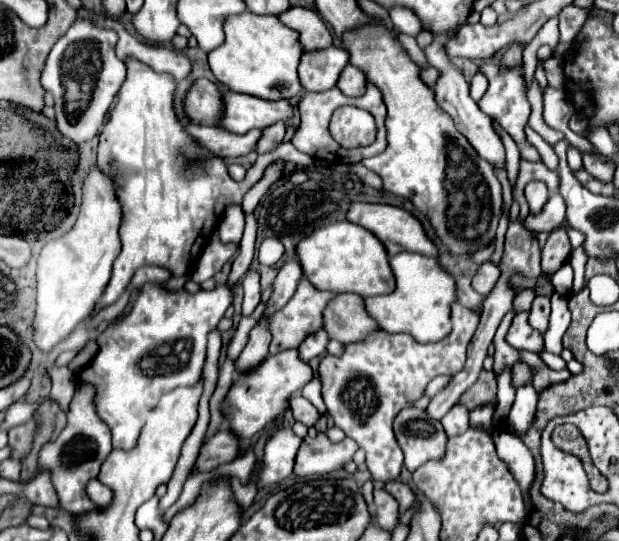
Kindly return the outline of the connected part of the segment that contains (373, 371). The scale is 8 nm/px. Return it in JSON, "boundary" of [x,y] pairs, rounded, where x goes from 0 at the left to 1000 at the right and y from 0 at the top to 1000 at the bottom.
{"boundary":[[[730,560],[730,612],[714,630],[704,634],[672,634],[662,619],[627,619],[624,612],[601,612],[578,634],[556,638],[553,656],[523,656],[514,671],[514,701],[520,708],[520,734],[530,752],[533,771],[540,774],[540,786],[549,789],[565,811],[572,811],[588,834],[591,834],[591,860],[604,889],[637,889],[646,882],[649,871],[649,834],[633,797],[637,771],[656,756],[666,752],[688,723],[688,712],[704,693],[737,693],[743,678],[753,671],[753,641],[769,616],[772,604],[772,582],[759,571],[753,571],[743,560]]]}

